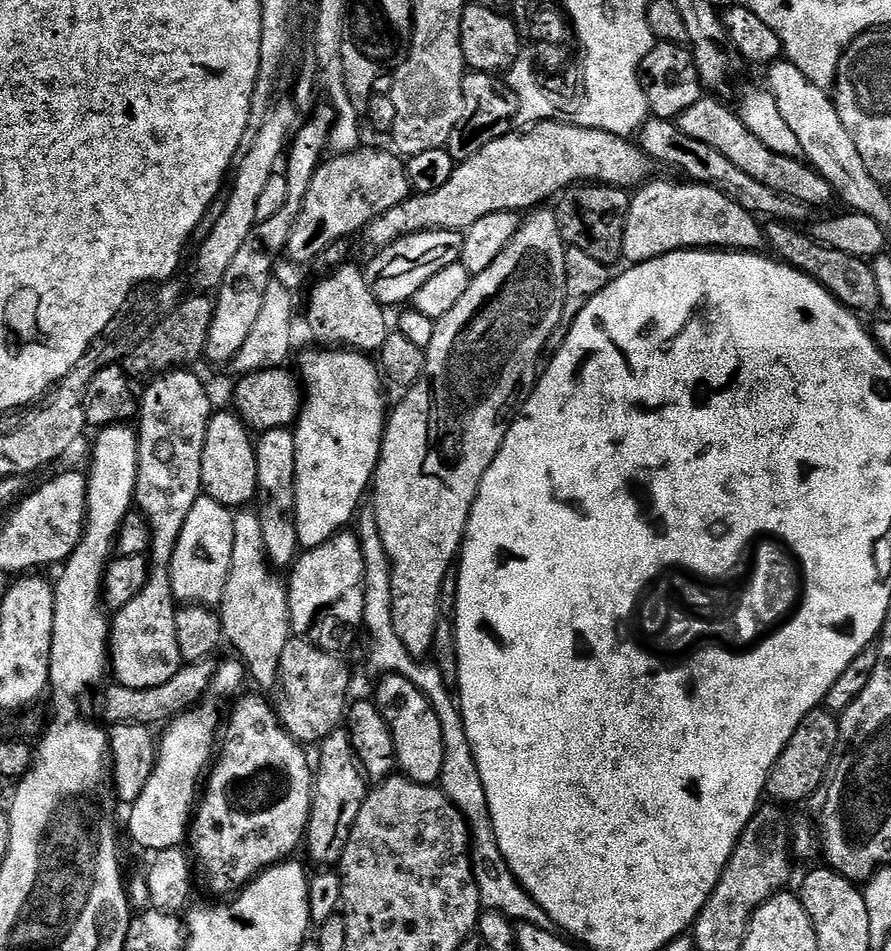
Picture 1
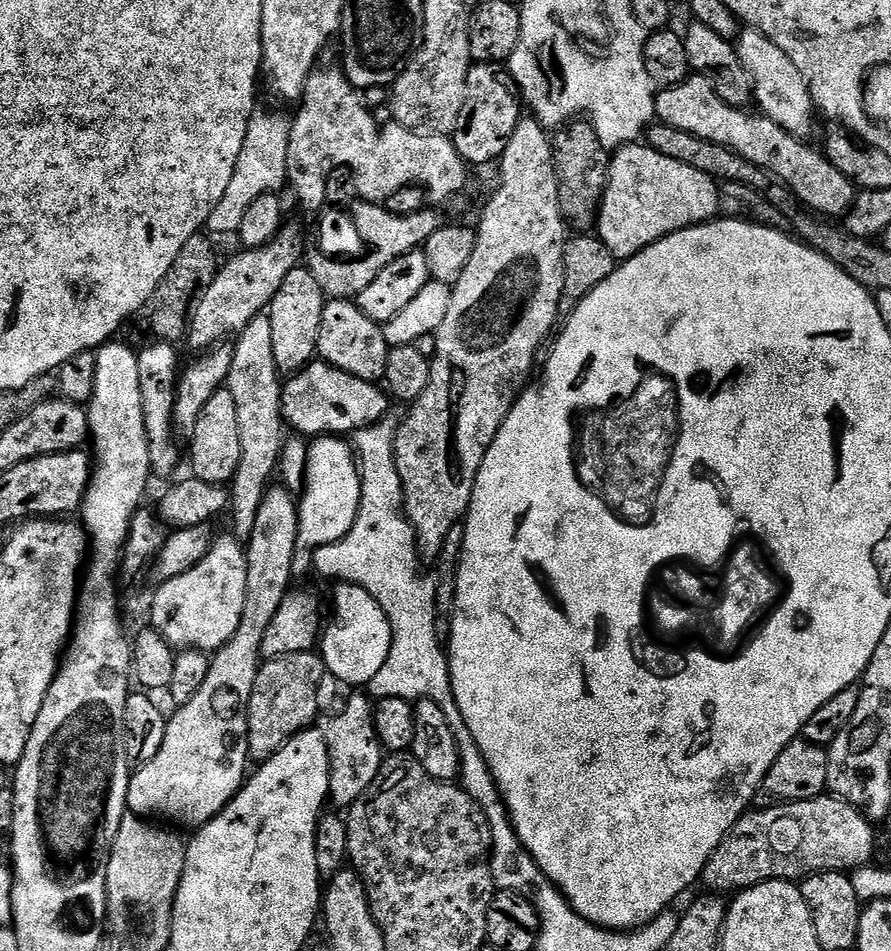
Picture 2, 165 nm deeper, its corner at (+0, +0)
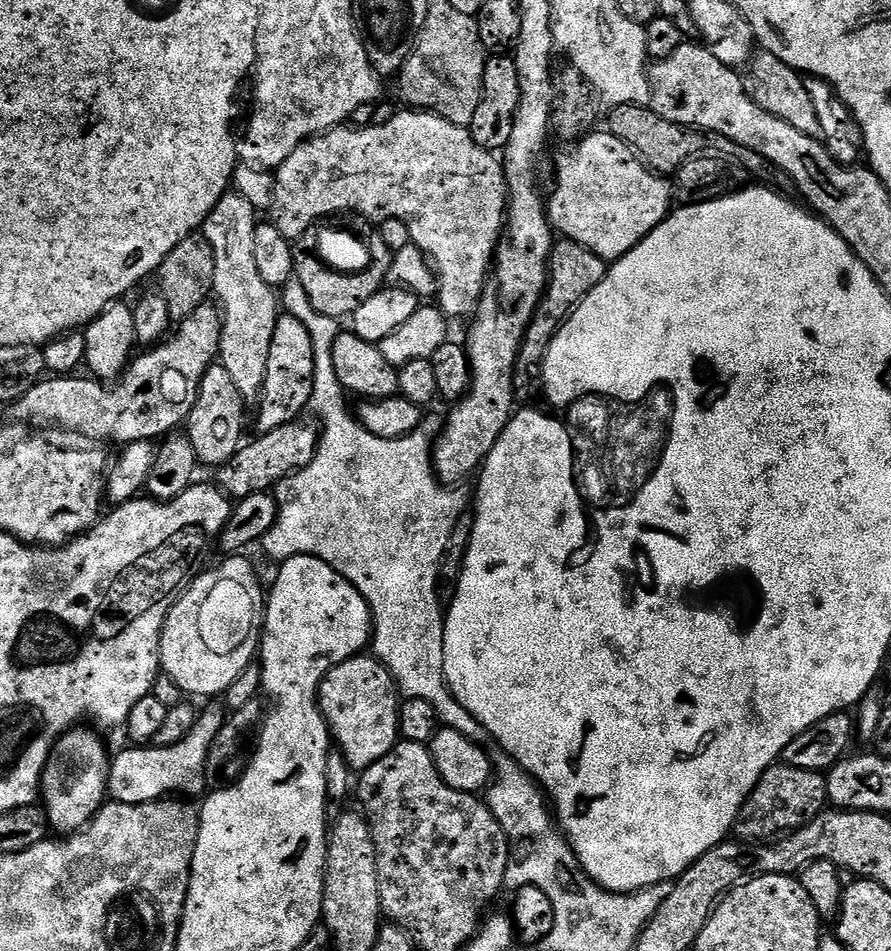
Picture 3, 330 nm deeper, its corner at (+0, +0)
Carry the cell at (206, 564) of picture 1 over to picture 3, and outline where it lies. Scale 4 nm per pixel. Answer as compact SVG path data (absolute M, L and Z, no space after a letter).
M232 554L224 558L217 568L204 573L201 571L168 612L160 635L160 666L163 675L170 677L180 687L181 693L223 697L234 678L238 678L238 674L257 659L264 627L266 592L260 589L260 580L246 557L244 554Z

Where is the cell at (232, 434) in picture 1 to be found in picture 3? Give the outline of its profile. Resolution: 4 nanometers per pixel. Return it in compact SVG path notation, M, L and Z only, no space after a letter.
M214 362L206 370L196 395L196 401L186 421L186 434L194 446L194 454L201 465L222 466L242 447L240 435L244 432L244 407L246 401L238 394L234 378L219 362Z

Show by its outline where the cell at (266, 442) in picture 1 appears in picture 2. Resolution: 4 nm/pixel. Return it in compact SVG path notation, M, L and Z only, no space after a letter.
M283 486L269 487L262 498L262 506L258 506L254 534L250 534L246 541L248 569L242 622L238 622L234 638L211 657L210 674L206 674L206 682L202 682L198 694L194 694L188 704L179 705L173 716L171 713L162 750L131 773L127 806L131 815L203 826L244 787L250 765L248 703L250 694L254 694L254 678L258 678L262 663L262 638L266 638L274 614L278 614L293 587L292 567L298 557L299 517L297 497Z

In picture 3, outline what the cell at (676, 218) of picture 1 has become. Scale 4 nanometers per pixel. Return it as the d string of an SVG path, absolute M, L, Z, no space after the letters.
M607 130L593 131L579 142L573 143L569 152L556 156L556 189L547 197L548 221L557 233L586 246L605 262L621 260L634 246L651 234L673 211L674 188L663 175L647 168L631 148Z

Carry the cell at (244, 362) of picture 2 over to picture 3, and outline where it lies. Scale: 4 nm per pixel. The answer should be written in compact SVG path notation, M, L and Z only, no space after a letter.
M229 194L223 196L218 206L214 206L214 210L210 210L202 229L202 234L210 242L210 250L214 250L212 292L222 317L218 362L230 373L230 378L234 378L234 386L238 386L238 394L242 394L248 402L255 401L264 388L266 362L270 362L270 342L273 341L276 320L282 315L277 289L262 280L261 275L258 274L257 263L254 262L254 232L258 225L256 216L258 210L250 206L250 202L246 202L241 196Z

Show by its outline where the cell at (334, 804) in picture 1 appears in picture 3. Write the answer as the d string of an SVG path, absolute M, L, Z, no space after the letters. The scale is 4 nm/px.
M372 654L351 656L346 662L334 666L316 691L320 713L328 724L328 731L335 747L343 754L349 769L363 770L374 766L401 739L400 705L398 691L390 670Z

